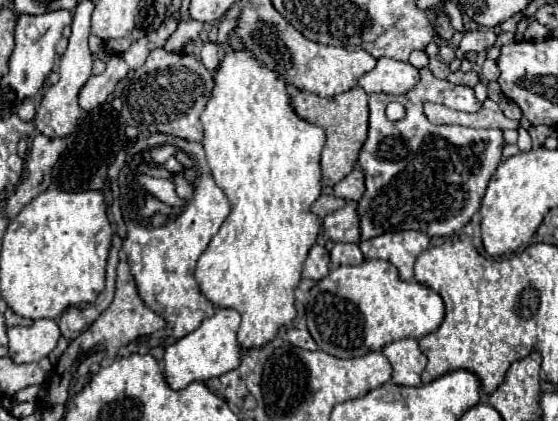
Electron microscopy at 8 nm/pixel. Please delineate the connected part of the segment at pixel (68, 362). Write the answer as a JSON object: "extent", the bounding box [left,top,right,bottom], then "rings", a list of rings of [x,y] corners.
{"extent":[45,259,165,405],"rings":[[[125,259],[119,261],[117,267],[117,291],[115,291],[115,299],[113,303],[97,317],[97,321],[85,331],[81,333],[75,341],[69,343],[69,349],[65,349],[65,353],[61,355],[51,379],[49,379],[49,389],[45,395],[45,403],[51,405],[63,405],[67,401],[67,389],[73,377],[77,375],[87,375],[89,367],[93,363],[99,363],[105,357],[115,357],[119,347],[135,341],[141,335],[149,335],[155,333],[157,329],[165,327],[165,319],[161,315],[157,315],[155,311],[151,311],[137,295],[137,287],[135,287],[135,279],[129,271],[129,263]]]}

